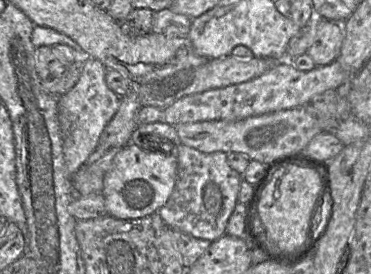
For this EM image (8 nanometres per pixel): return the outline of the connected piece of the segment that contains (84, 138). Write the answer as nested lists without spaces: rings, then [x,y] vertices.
[[[87,58],[77,83],[67,93],[57,96],[58,120],[63,140],[63,154],[67,170],[71,175],[84,165],[88,157],[97,149],[104,128],[119,108],[121,97],[108,88],[105,81],[106,70],[107,68],[99,60]]]

